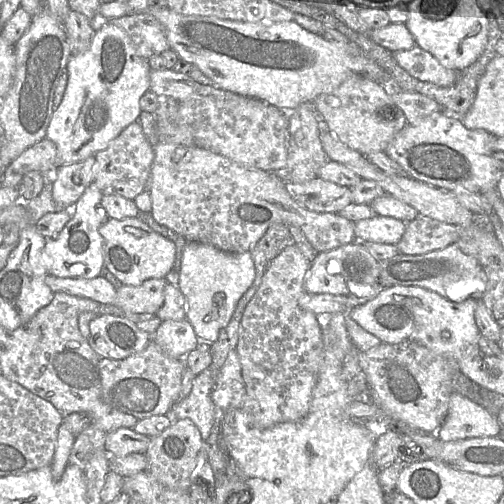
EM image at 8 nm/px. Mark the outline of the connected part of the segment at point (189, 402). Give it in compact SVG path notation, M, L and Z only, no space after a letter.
M208 368L203 370L195 377L188 396L178 400L170 409L170 415L173 419L190 419L198 427L204 441L209 437L215 420L216 405L212 400L212 391L215 384L216 375Z

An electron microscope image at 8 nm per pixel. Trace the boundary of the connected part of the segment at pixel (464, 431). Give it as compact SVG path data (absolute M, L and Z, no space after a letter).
M453 392L447 416L436 436L443 442L476 438L496 437L501 425L497 417L466 396Z

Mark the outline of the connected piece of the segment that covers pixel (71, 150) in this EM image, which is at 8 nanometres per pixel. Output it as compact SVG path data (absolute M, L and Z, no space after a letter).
M98 15L91 21L91 26L95 31L90 47L87 51L80 55L72 56L67 64L68 83L64 97L60 106L54 111L52 119L47 129L46 138L52 140L57 146L56 168L76 162L83 161L90 156L95 156L101 150L107 148L109 143L116 138L129 124L138 121L142 109L140 107L140 98L150 90L150 66L147 59L139 56L136 52L135 46L127 33L112 24L110 21L98 21Z

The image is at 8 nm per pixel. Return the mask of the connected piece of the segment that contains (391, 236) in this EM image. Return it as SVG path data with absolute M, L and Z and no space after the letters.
M375 214L354 222L355 238L361 242L397 244L405 232L406 224L400 219Z

